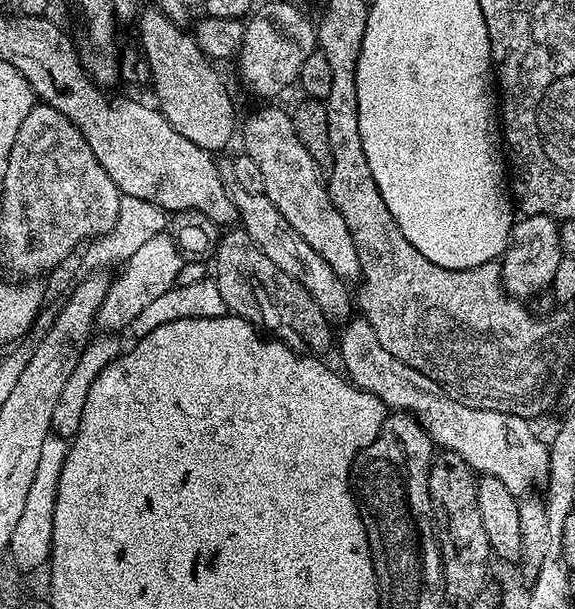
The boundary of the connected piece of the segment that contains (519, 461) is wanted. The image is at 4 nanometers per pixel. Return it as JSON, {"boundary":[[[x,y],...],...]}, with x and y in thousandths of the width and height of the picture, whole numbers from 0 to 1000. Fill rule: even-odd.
{"boundary":[[[610,522],[595,539],[597,547],[586,552],[590,585],[597,589],[595,609],[619,637],[649,647],[675,672],[720,683],[765,737],[802,745],[828,777],[864,785],[892,813],[908,818],[929,803],[923,801],[929,795],[950,796],[955,736],[930,718],[918,691],[892,680],[837,673],[802,662],[765,631],[718,608],[718,601],[704,601],[704,594],[683,588],[683,581],[656,562],[656,548],[649,548],[649,535],[642,535],[638,525]]]}

